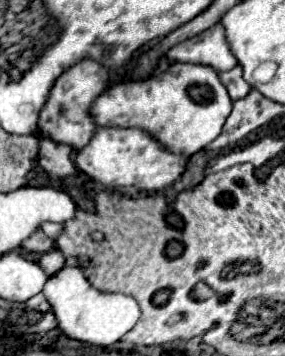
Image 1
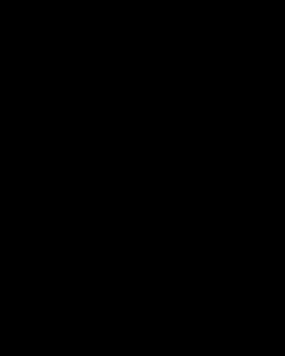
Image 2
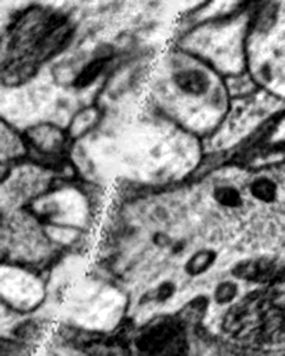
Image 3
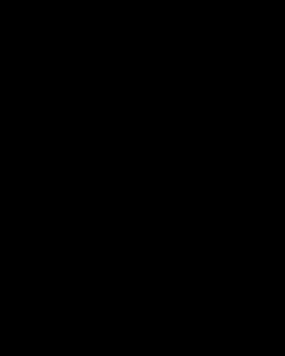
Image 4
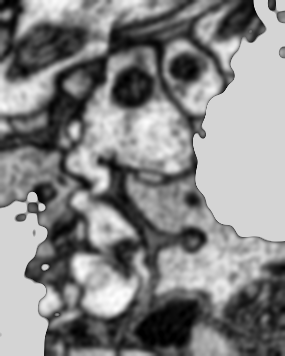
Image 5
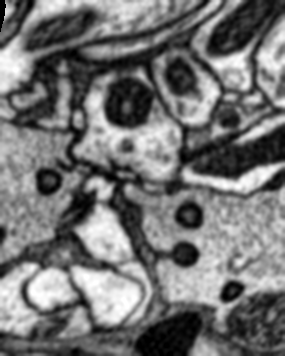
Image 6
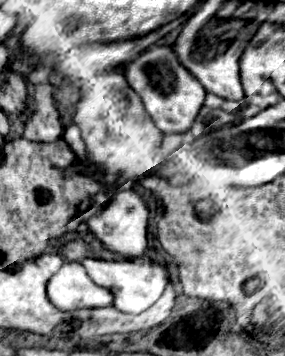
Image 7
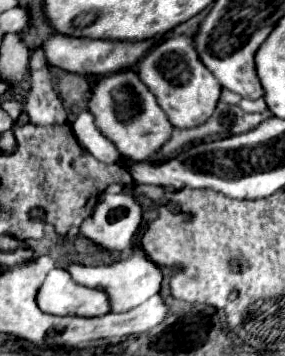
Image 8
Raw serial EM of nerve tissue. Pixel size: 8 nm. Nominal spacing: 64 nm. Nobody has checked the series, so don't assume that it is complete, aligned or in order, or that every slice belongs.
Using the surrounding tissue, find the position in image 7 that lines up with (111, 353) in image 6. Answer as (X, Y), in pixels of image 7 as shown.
(127, 348)

